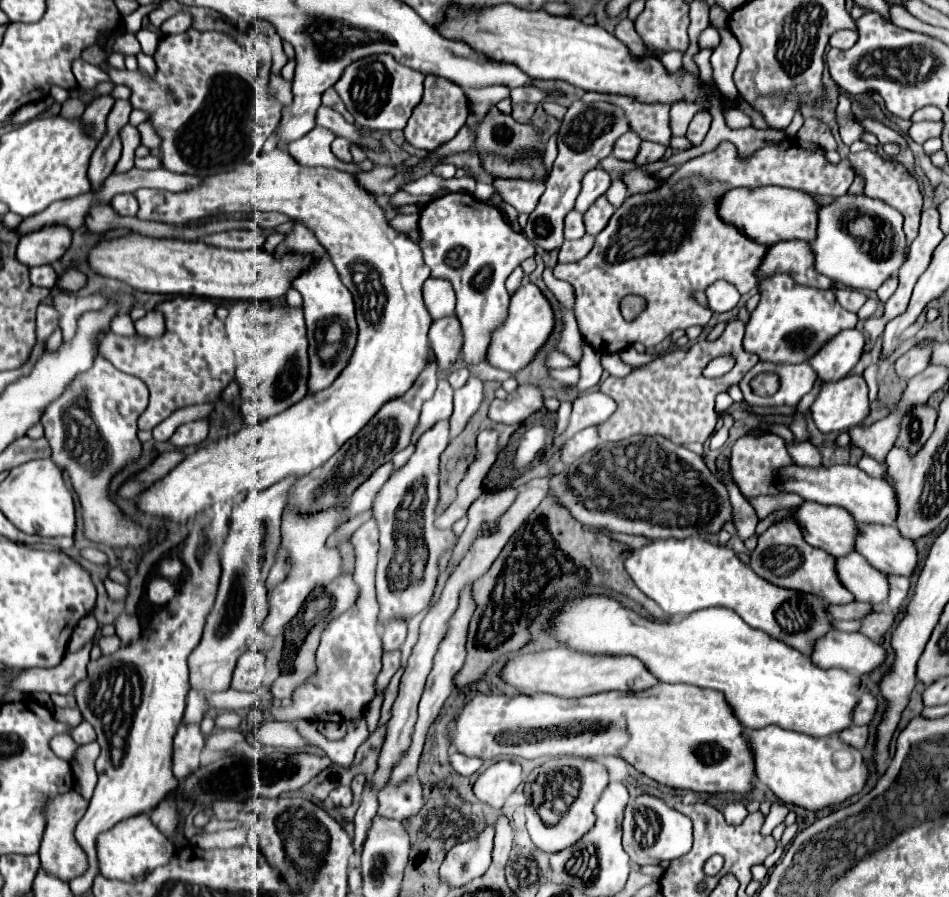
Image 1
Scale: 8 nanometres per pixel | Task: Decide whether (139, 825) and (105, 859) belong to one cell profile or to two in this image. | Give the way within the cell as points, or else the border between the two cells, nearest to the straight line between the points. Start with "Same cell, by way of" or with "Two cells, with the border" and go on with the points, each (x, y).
Same cell, by way of (133, 825), (127, 840), (121, 854)

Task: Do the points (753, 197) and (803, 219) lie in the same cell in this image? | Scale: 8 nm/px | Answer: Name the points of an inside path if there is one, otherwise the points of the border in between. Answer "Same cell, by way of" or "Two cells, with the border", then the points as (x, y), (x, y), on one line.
Same cell, by way of (788, 225)

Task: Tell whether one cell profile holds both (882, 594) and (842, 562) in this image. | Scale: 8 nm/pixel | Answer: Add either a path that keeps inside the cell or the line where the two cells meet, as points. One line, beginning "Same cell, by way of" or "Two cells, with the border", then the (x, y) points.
Same cell, by way of (864, 575)

